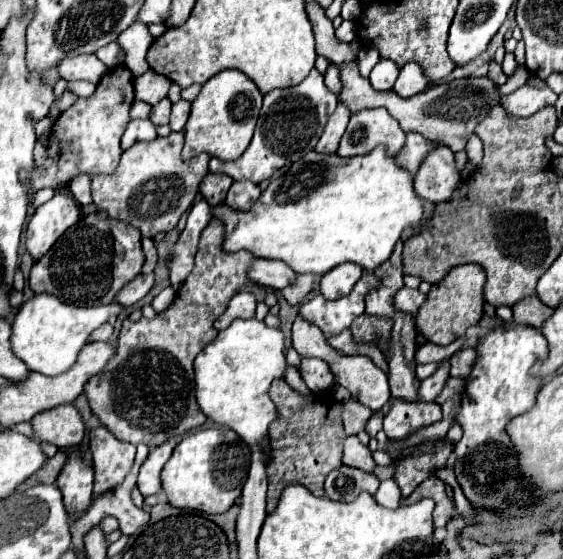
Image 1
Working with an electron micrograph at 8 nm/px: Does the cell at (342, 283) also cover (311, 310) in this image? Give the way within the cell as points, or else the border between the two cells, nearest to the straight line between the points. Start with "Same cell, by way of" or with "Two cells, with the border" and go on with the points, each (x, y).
Two cells, with the border (321, 294), (329, 300), (344, 298), (352, 292), (352, 289), (362, 278), (365, 270)

